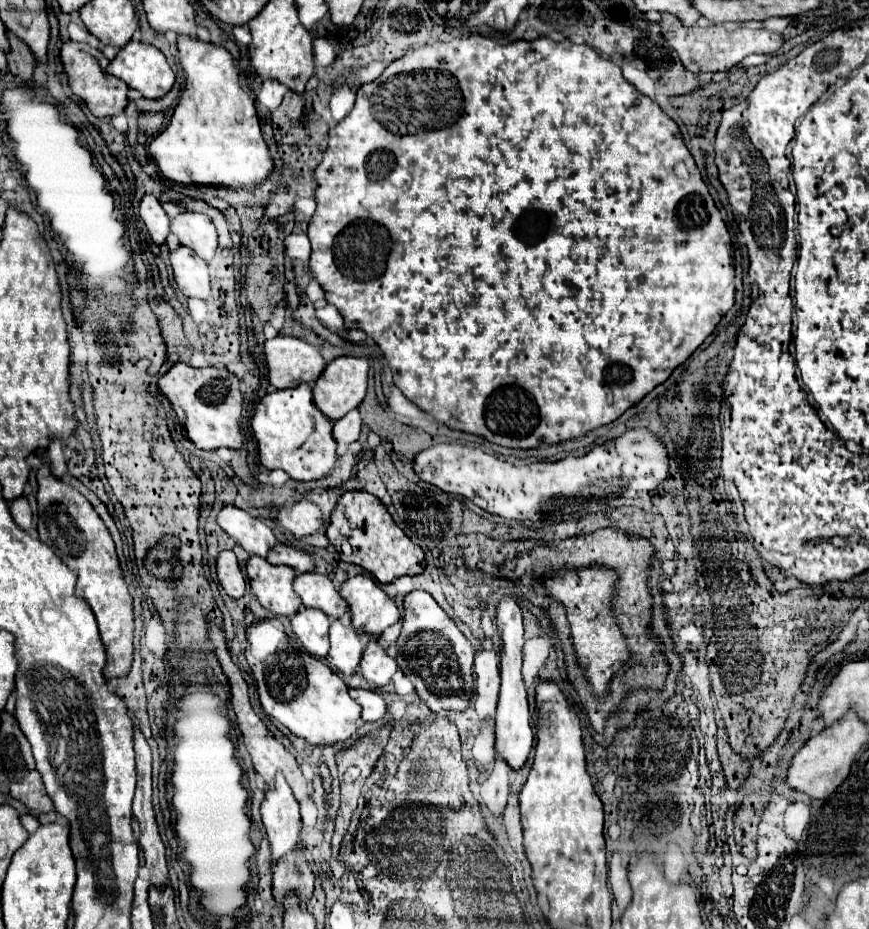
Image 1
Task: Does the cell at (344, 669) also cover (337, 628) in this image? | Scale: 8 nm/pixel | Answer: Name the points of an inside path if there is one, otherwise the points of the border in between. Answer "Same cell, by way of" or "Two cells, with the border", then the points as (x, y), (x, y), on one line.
Same cell, by way of (342, 649)

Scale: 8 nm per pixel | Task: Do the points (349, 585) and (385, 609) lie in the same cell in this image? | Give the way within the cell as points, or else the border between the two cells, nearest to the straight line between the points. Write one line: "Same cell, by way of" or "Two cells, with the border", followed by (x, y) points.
Same cell, by way of (377, 610)

